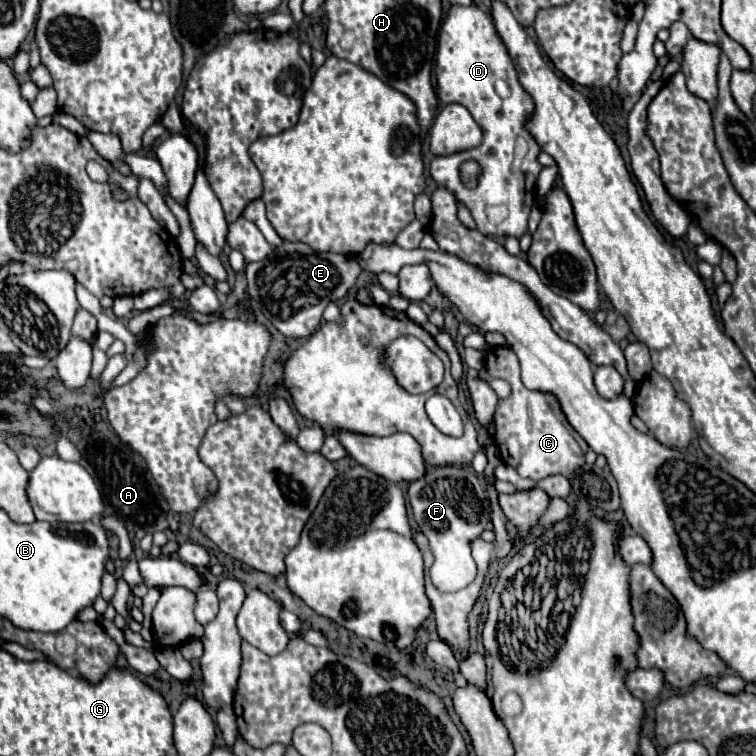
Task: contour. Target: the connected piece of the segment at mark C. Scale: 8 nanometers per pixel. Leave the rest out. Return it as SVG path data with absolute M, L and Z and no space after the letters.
M507 346L491 348L485 358L485 368L491 376L503 378L511 384L511 394L505 400L499 400L495 412L497 434L493 438L501 462L513 466L523 478L541 480L553 474L571 476L583 464L583 450L563 424L557 398L549 392L537 392L523 386L519 376L519 360Z

